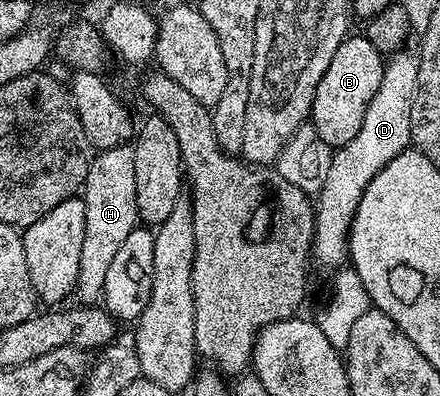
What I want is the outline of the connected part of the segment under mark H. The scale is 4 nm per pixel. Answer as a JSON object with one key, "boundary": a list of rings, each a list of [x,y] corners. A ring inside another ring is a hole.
{"boundary":[[[125,143],[113,149],[101,149],[93,156],[90,171],[84,180],[82,200],[86,207],[86,236],[82,239],[82,256],[78,262],[78,283],[75,296],[81,297],[83,304],[88,307],[95,306],[101,300],[106,287],[106,274],[110,262],[114,260],[116,252],[122,248],[122,242],[130,231],[138,228],[136,215],[136,192],[134,191],[134,151],[132,145]]]}

